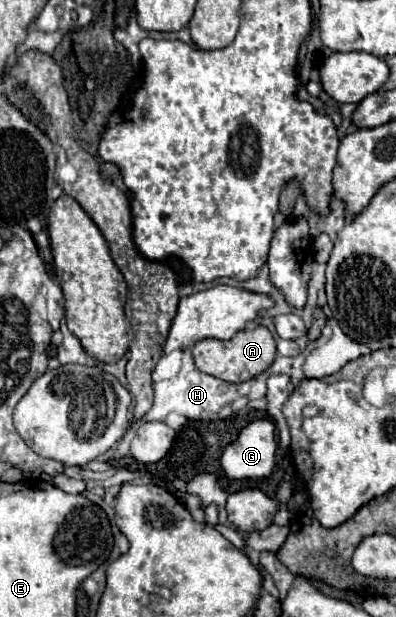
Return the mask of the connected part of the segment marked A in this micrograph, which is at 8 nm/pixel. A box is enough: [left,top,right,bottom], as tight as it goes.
[193,325,277,383]

